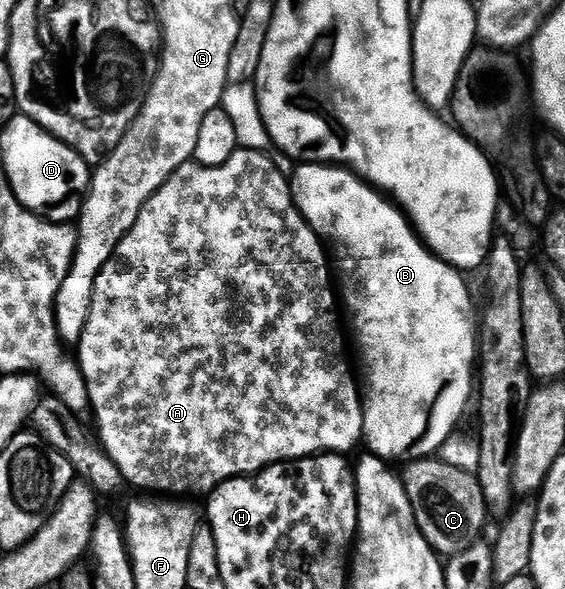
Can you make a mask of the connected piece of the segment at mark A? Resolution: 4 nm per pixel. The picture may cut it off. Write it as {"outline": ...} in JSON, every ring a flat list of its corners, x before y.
{"outline":[[238,148,225,163,219,166,205,166,198,163,181,165,169,176,167,183,163,183,163,187,159,187,159,191,155,191,155,195,151,195,151,199,145,204,143,211,139,211,139,219,135,219,131,231,127,231,127,235,115,247,111,259,95,279,95,291,93,292,93,302,89,308,87,327,79,339,78,345,81,346,78,347,77,353,75,352,76,360,81,366,81,374,85,376,86,390,89,392,88,408,91,413,93,411,94,415,97,416,95,433,99,438,99,444,109,454,113,463,119,467,119,471,124,475,130,486,138,485,139,488,150,489,153,493,202,493,202,495,208,495,232,477,260,473,269,465,274,465,280,461,297,461,301,457,316,457,318,453,349,455,349,452,357,444,359,446,362,444,365,431,363,393,360,388,357,390,357,381,349,374,349,361,345,358,345,341,341,338,341,325,337,322,339,297,335,292,335,285,333,289,332,283,329,282,331,261,327,256,327,249,324,249,324,247,326,248,322,238,318,237,316,231,306,223,304,215,297,210,297,204,293,201,290,178,278,171,272,156,265,153,256,153,253,149]]}

